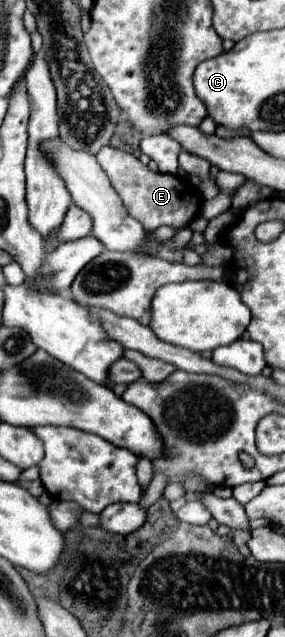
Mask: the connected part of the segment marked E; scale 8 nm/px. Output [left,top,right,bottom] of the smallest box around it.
[97,145,203,233]

